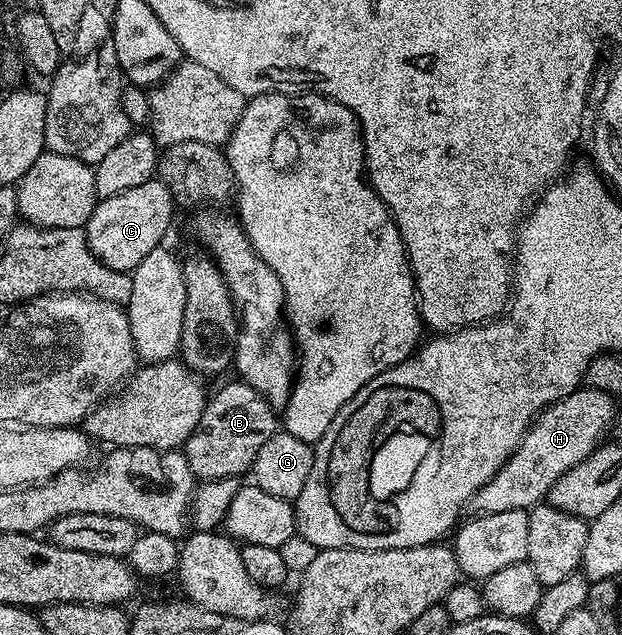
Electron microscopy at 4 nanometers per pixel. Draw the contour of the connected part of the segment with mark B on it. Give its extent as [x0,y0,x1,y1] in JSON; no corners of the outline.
[182,379,277,481]

